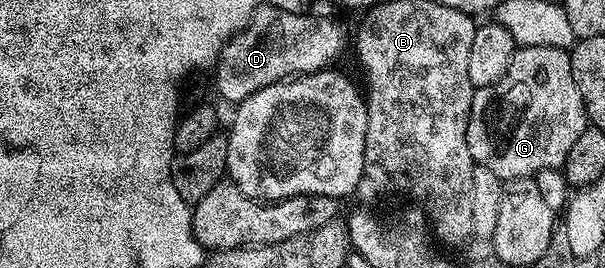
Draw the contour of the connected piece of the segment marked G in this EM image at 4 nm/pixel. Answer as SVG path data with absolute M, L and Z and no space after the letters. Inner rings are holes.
M524 45L516 48L513 59L505 71L505 75L501 75L501 79L497 79L497 83L493 83L489 87L476 89L473 95L473 103L471 104L469 119L467 120L469 155L475 160L476 165L489 167L489 171L493 171L493 175L497 175L504 183L518 177L534 177L537 171L562 169L565 159L569 159L569 150L573 148L573 142L581 135L581 131L587 129L588 124L585 103L581 99L581 91L577 91L577 79L573 79L570 52L566 49L558 49L557 47L529 47L528 45Z

